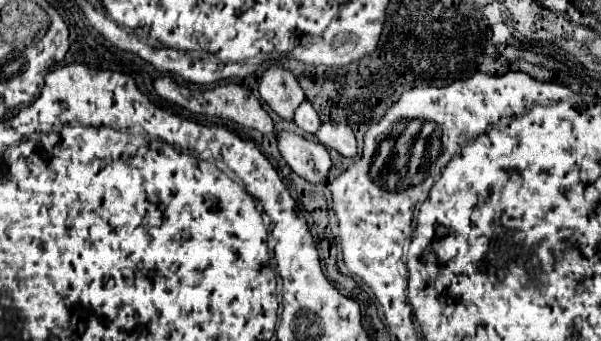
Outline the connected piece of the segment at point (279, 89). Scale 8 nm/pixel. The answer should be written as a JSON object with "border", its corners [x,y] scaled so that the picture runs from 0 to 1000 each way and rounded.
{"border":[[[446,196],[433,226],[433,284],[469,349],[486,349],[493,314],[509,290],[496,232],[473,196]]]}

